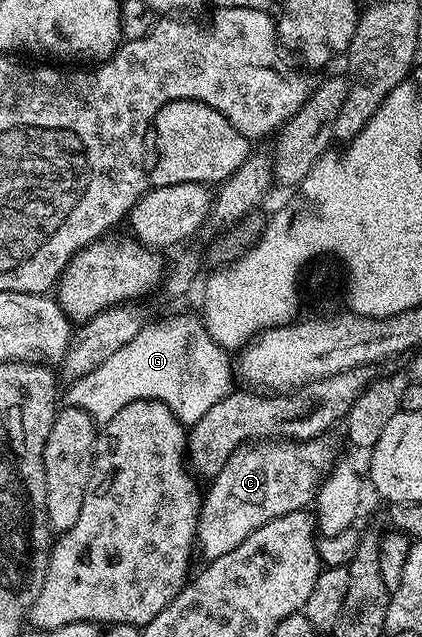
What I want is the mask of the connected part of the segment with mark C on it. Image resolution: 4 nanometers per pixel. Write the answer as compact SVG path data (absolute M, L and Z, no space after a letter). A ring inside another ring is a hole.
M318 436L310 438L307 442L294 440L260 440L239 447L229 456L225 468L217 472L215 478L210 479L208 488L201 498L199 507L199 523L197 524L198 549L203 550L204 559L220 558L225 552L233 552L241 540L245 540L257 528L269 524L269 520L277 520L277 516L285 516L289 512L307 510L315 501L315 492L323 479L331 473L333 457L331 458L331 446L326 442L327 438Z

